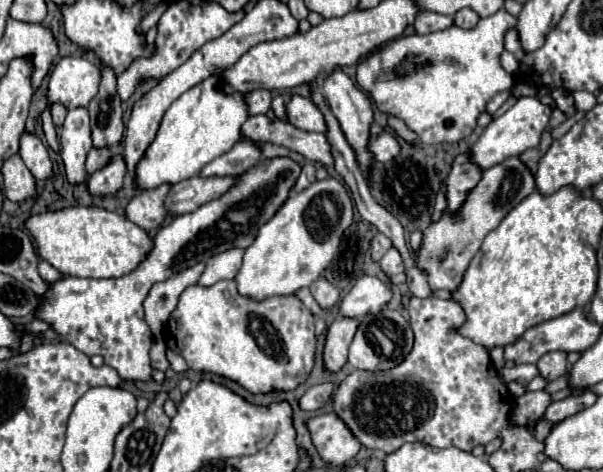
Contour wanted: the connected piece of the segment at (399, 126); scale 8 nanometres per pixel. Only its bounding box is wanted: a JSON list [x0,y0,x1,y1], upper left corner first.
[388,115,416,143]

